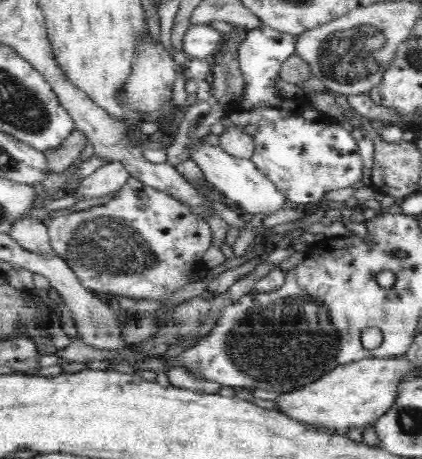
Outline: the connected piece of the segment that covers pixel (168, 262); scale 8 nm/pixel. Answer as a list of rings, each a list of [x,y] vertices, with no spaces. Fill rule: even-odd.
[[[131,178],[125,189],[105,204],[60,215],[50,220],[47,232],[54,251],[79,277],[81,284],[92,292],[101,291],[130,299],[164,300],[188,281],[194,270],[205,267],[202,255],[211,245],[211,229],[204,217],[193,211],[188,200],[167,190],[143,185]]]

